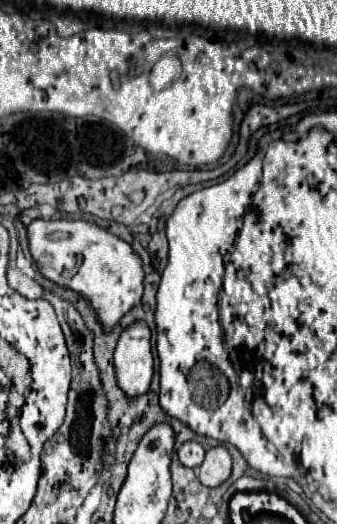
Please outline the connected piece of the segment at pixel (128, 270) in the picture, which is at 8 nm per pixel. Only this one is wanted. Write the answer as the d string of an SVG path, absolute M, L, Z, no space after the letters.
M36 219L28 227L30 253L42 275L62 287L70 287L84 295L98 311L106 331L110 331L124 313L128 313L142 297L142 261L128 243L114 237L88 221L44 221Z

